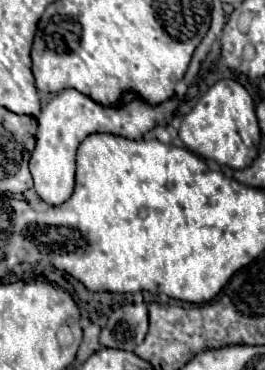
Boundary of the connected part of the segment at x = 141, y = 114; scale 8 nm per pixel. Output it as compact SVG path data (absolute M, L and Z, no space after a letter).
M63 89L47 103L37 119L37 145L29 161L29 169L35 179L35 191L47 205L65 203L75 187L75 151L87 135L105 131L113 135L123 135L127 139L141 139L153 127L165 125L173 117L173 113L175 105L169 105L169 111L165 111L163 115L157 107L151 107L133 91L123 93L119 107L105 107L95 103L91 97L79 93L77 89Z

